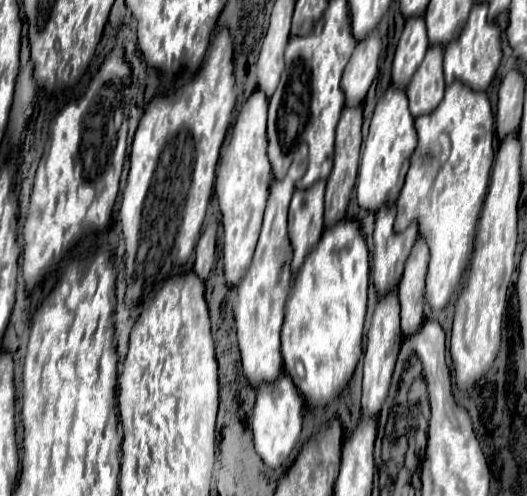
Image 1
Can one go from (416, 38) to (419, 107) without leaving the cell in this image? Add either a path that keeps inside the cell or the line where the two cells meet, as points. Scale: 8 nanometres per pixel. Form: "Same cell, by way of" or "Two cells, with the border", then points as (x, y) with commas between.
Two cells, with the border (406, 89), (413, 76), (417, 73), (419, 66), (424, 62), (430, 45)

